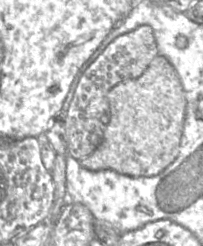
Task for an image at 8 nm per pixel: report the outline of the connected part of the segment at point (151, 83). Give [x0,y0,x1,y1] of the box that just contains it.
[78,56,187,177]

